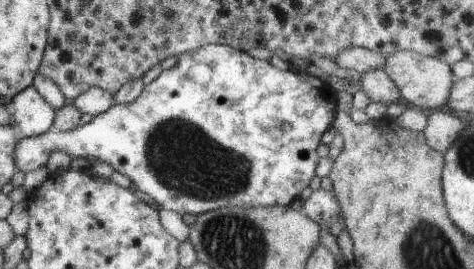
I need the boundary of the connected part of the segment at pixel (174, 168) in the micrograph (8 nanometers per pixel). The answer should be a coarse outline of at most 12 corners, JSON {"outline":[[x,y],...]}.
{"outline":[[224,44],[21,138],[161,208],[290,206],[338,92]]}

